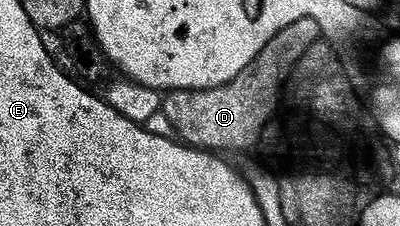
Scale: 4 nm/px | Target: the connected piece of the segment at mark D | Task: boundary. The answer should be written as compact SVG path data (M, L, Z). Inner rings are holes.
M312 20L294 22L294 26L286 26L282 34L278 34L226 86L218 86L210 90L178 90L164 96L162 111L170 122L173 133L187 147L199 148L202 152L228 154L224 152L244 152L247 148L255 149L260 136L273 123L276 107L281 107L286 85L292 75L292 69L298 61L311 50L321 39L320 27Z

